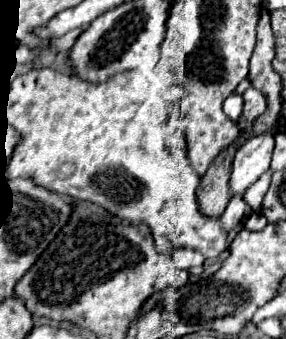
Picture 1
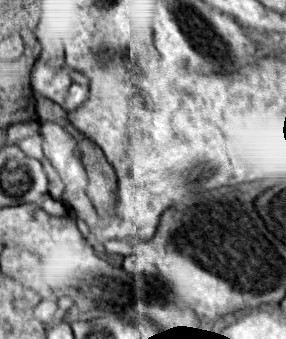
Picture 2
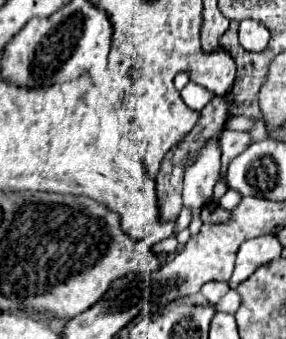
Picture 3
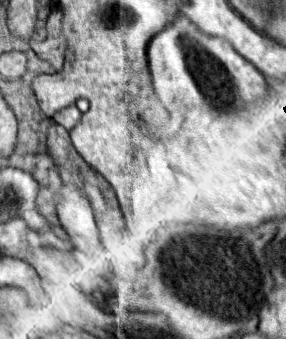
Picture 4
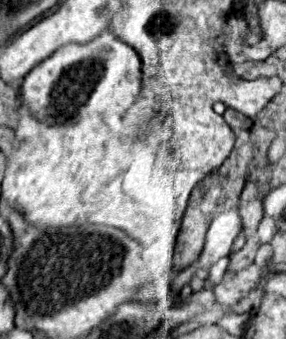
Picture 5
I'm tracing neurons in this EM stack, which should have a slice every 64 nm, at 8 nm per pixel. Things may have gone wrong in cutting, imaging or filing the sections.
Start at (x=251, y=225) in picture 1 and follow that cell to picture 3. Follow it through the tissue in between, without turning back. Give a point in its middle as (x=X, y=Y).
(x=231, y=199)

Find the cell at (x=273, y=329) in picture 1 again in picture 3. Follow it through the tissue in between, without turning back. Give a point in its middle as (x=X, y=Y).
(x=231, y=302)

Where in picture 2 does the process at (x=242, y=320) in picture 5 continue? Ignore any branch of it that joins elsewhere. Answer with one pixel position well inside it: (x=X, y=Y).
(x=62, y=304)

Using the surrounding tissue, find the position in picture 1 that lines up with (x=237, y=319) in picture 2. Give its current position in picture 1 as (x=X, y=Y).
(x=73, y=331)

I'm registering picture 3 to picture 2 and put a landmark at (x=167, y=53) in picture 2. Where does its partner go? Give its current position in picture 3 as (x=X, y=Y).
(x=98, y=57)

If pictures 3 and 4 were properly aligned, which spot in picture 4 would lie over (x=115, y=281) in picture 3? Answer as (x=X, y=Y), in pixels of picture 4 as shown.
(x=153, y=318)

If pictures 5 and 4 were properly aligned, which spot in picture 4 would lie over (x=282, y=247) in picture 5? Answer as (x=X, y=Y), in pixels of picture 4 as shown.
(x=11, y=231)

